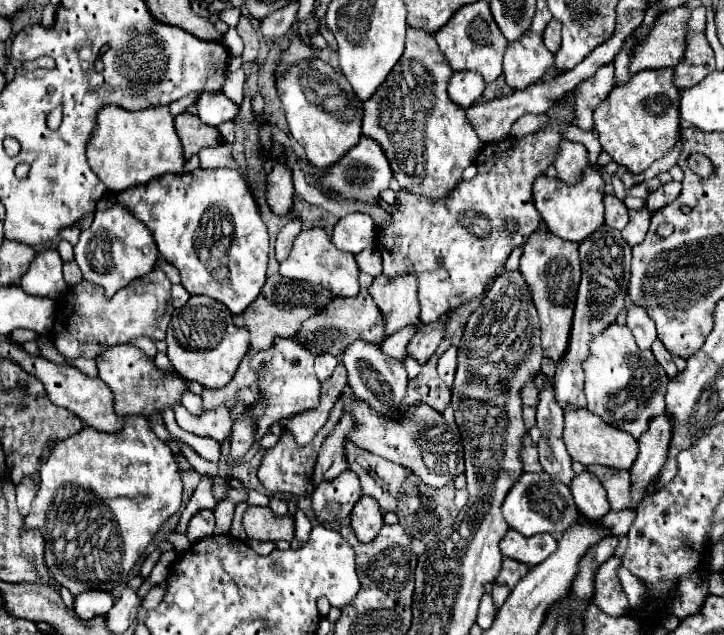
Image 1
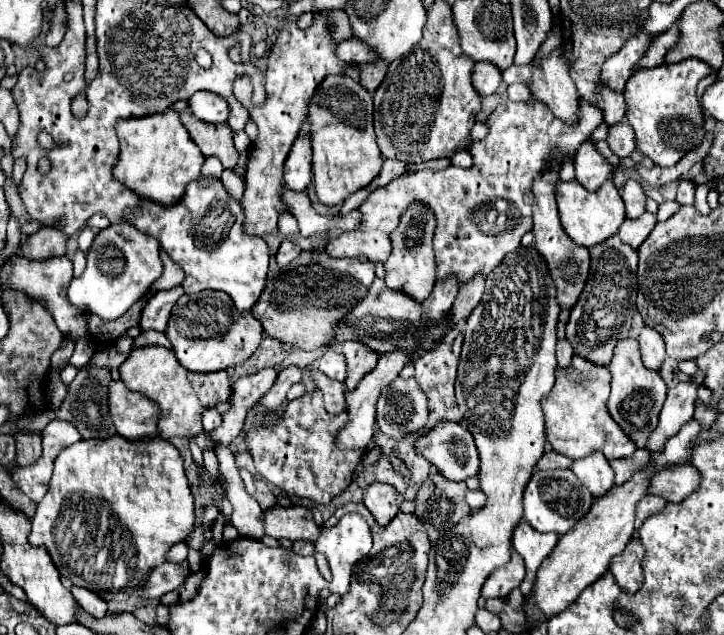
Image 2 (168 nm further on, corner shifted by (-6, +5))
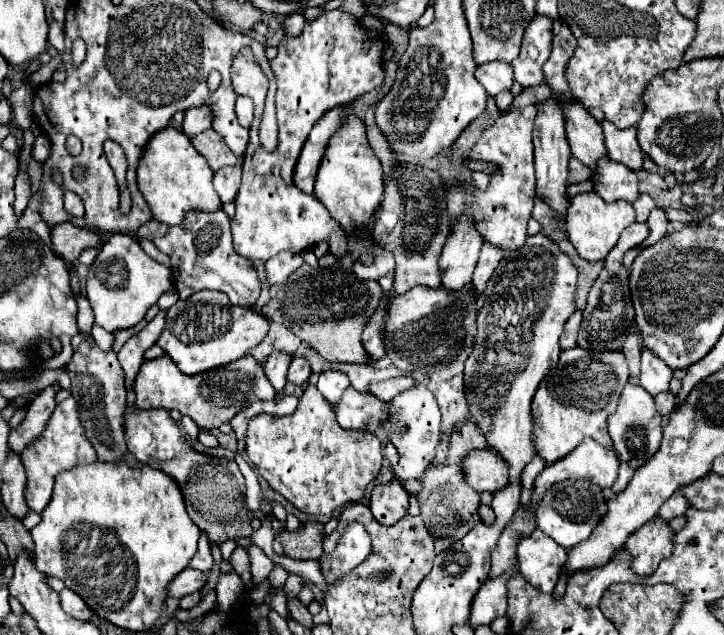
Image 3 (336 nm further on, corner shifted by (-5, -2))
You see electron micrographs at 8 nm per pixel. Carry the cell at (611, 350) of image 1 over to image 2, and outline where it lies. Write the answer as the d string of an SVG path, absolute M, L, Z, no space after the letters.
M636 339L618 341L618 345L614 349L614 357L608 363L608 371L612 375L612 381L610 381L612 391L610 391L610 399L608 399L608 411L610 411L612 419L622 427L622 431L626 435L630 435L630 439L638 447L644 447L646 437L658 423L658 413L666 401L668 387L658 371L644 367Z

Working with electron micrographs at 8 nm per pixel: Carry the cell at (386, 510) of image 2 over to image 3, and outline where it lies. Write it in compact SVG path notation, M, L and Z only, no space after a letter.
M391 480L387 484L377 484L373 488L369 508L381 524L393 526L409 510L409 492L401 484L401 480Z

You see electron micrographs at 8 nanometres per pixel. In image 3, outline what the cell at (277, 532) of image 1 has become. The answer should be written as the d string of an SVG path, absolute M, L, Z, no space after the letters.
M307 522L297 532L281 532L277 538L285 548L285 556L293 560L317 560L323 554L323 524Z

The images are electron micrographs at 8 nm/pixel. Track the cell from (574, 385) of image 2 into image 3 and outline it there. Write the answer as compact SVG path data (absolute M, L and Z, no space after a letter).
M583 348L563 350L557 366L541 380L533 402L533 446L537 456L553 464L567 456L581 444L585 436L595 438L599 444L611 446L607 434L607 416L615 412L621 390L629 380L629 368L621 350L613 352L589 352Z

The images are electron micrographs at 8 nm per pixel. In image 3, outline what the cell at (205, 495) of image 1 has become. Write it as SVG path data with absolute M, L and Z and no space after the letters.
M271 352L265 362L265 372L275 390L283 390L287 384L287 368L293 356L289 352Z

